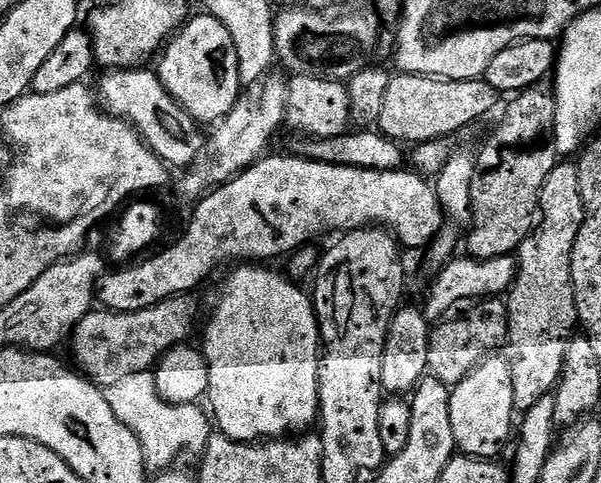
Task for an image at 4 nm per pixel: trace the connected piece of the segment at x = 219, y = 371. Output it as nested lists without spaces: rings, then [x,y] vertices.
[[[240,266],[240,267],[237,267],[235,270],[229,271],[227,273],[227,275],[229,274],[228,281],[226,281],[225,284],[222,285],[220,288],[220,297],[218,297],[216,300],[216,309],[214,309],[212,312],[212,321],[210,321],[209,324],[206,325],[204,328],[204,344],[202,343],[202,351],[204,354],[204,360],[208,364],[208,394],[207,394],[206,400],[207,400],[207,403],[209,402],[212,403],[212,408],[210,407],[210,412],[211,412],[211,415],[214,417],[215,427],[219,429],[219,431],[223,433],[223,435],[229,436],[231,440],[235,440],[237,442],[267,442],[273,438],[287,437],[289,434],[307,433],[309,429],[311,429],[308,427],[310,427],[311,424],[313,427],[313,425],[317,423],[318,413],[320,411],[320,357],[322,355],[322,341],[320,339],[320,324],[316,320],[316,309],[314,307],[313,301],[310,299],[309,293],[307,296],[307,294],[304,293],[303,290],[300,289],[298,285],[291,284],[291,282],[292,283],[296,283],[296,282],[293,282],[291,279],[289,279],[287,275],[285,275],[286,277],[279,276],[278,273],[271,272],[271,270],[268,268],[271,268],[271,267]]]

